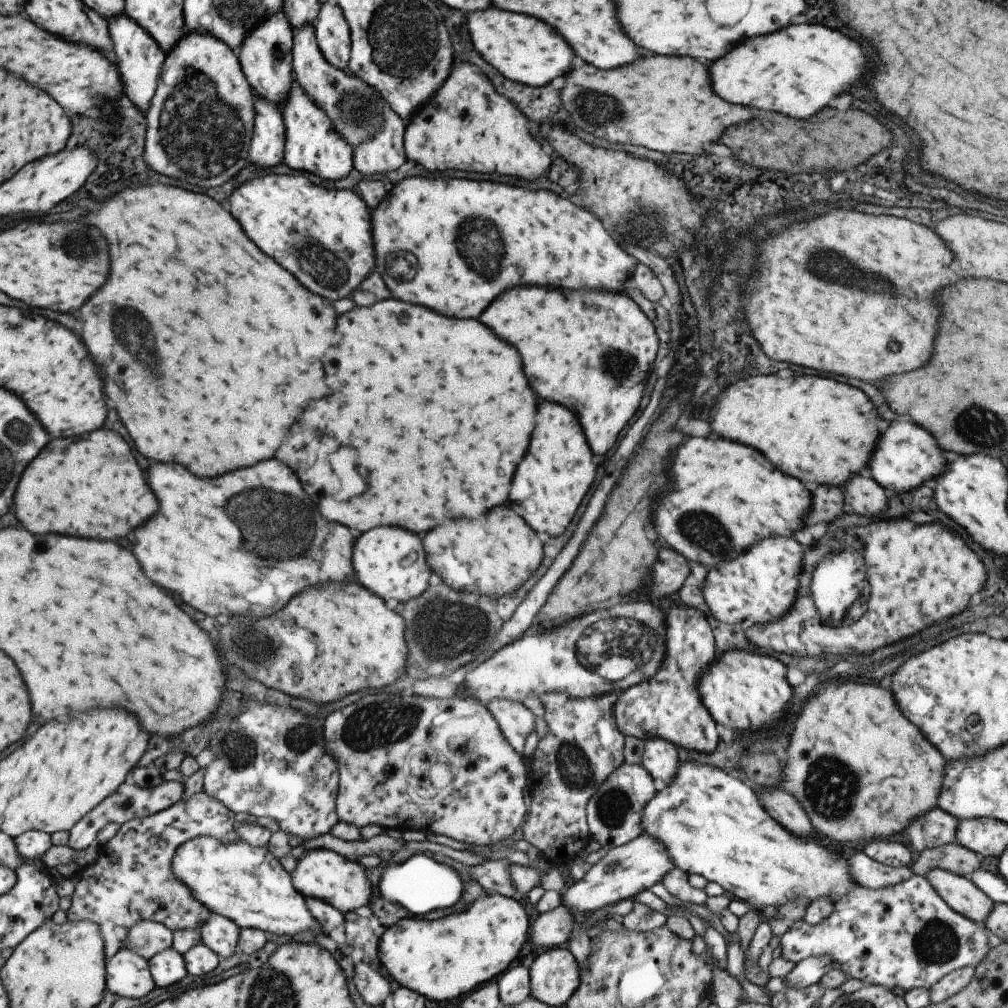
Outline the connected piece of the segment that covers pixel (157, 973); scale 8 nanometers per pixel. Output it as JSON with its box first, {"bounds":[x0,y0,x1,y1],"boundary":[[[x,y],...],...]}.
{"bounds":[147,948,187,987],"boundary":[[[172,948],[155,954],[147,964],[155,987],[170,987],[187,974],[183,957]]]}

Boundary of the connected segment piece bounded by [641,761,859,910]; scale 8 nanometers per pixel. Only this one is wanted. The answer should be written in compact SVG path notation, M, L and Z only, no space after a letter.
M697 761L680 762L673 780L669 784L658 785L653 798L641 810L641 828L644 834L665 844L663 848L675 868L686 875L699 874L707 882L719 884L726 895L755 910L762 910L765 906L779 908L797 896L808 905L822 896L828 896L827 900L834 903L853 886L859 886L849 876L847 859L841 850L821 848L815 842L791 836L763 810L752 789L732 774Z

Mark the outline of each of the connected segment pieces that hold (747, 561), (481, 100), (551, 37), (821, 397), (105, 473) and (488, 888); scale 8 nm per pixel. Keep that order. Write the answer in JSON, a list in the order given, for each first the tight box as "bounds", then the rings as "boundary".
[{"bounds":[701,538,803,624],"boundary":[[[763,538],[741,556],[707,569],[701,596],[713,618],[723,624],[749,622],[767,624],[781,618],[799,588],[799,572],[803,562],[803,546],[791,538]]]},{"bounds":[403,61,550,180],"boundary":[[[467,61],[452,67],[441,88],[427,98],[405,124],[403,148],[408,160],[425,170],[467,170],[511,174],[533,180],[549,170],[550,156],[527,130],[525,116],[493,90],[491,82]]]},{"bounds":[467,8,573,86],"boundary":[[[487,8],[467,16],[467,30],[479,56],[506,79],[527,86],[543,86],[555,76],[567,74],[573,62],[573,50],[545,22],[531,16]]]},{"bounds":[709,376,877,484],"boundary":[[[749,376],[727,386],[709,408],[709,428],[721,438],[729,438],[761,450],[765,458],[781,472],[815,484],[843,484],[869,458],[877,440],[875,408],[865,394],[847,384],[823,376]]]},{"bounds":[13,428,155,540],"boundary":[[[105,428],[81,436],[49,440],[23,470],[13,494],[13,510],[25,530],[33,534],[57,532],[97,540],[113,540],[125,536],[129,530],[141,524],[141,520],[149,518],[155,506],[155,498],[143,480],[143,472],[133,460],[131,448],[121,436]]]},{"bounds":[467,858,518,898],"boundary":[[[505,858],[486,861],[476,866],[468,866],[467,872],[488,894],[518,898],[513,884],[511,884],[509,872],[507,872],[509,864],[511,862]]]}]

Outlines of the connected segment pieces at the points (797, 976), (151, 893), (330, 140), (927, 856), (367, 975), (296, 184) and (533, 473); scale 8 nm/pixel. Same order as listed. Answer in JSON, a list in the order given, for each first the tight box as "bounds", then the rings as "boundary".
[{"bounds":[784,956,833,988],"boundary":[[[809,956],[795,963],[793,969],[784,976],[785,987],[805,988],[817,983],[827,970],[833,969],[829,956]]]},{"bounds":[66,791,240,959],"boundary":[[[200,791],[190,797],[179,799],[169,808],[155,814],[132,818],[120,824],[115,836],[100,846],[97,860],[76,874],[76,883],[70,896],[70,907],[66,910],[66,920],[93,922],[99,928],[107,959],[111,958],[117,950],[125,949],[127,932],[137,922],[158,922],[172,932],[185,929],[199,930],[201,924],[211,916],[211,912],[191,896],[187,886],[175,880],[175,876],[171,874],[171,859],[181,844],[198,836],[211,836],[217,838],[219,842],[239,842],[240,838],[233,831],[235,823],[233,816],[234,813],[229,808],[225,808],[225,804]]]},{"bounds":[280,82,352,180],"boundary":[[[291,82],[280,112],[285,126],[283,163],[292,170],[309,172],[325,180],[345,178],[351,172],[352,146],[333,131],[329,118],[325,117],[325,112],[313,104],[313,100],[305,95],[297,82]]]},{"bounds":[909,842,980,877],"boundary":[[[951,842],[935,848],[923,849],[921,854],[914,855],[909,866],[913,875],[927,874],[929,870],[939,868],[945,872],[968,877],[975,870],[979,870],[979,863],[980,856],[957,842]]]},{"bounds":[353,962,389,1006],"boundary":[[[368,962],[353,964],[353,983],[365,1004],[382,1006],[389,994],[389,984]]]},{"bounds":[229,174,375,300],"boundary":[[[265,174],[243,182],[229,194],[229,212],[241,224],[249,240],[281,268],[291,272],[311,294],[327,300],[345,298],[368,274],[375,272],[375,254],[371,240],[371,210],[354,191],[331,190],[312,184],[307,176]]]},{"bounds":[509,400,595,536],"boundary":[[[539,400],[527,452],[517,464],[509,484],[509,506],[535,532],[559,536],[589,489],[593,474],[595,466],[591,462],[591,450],[575,416],[563,406]]]}]

